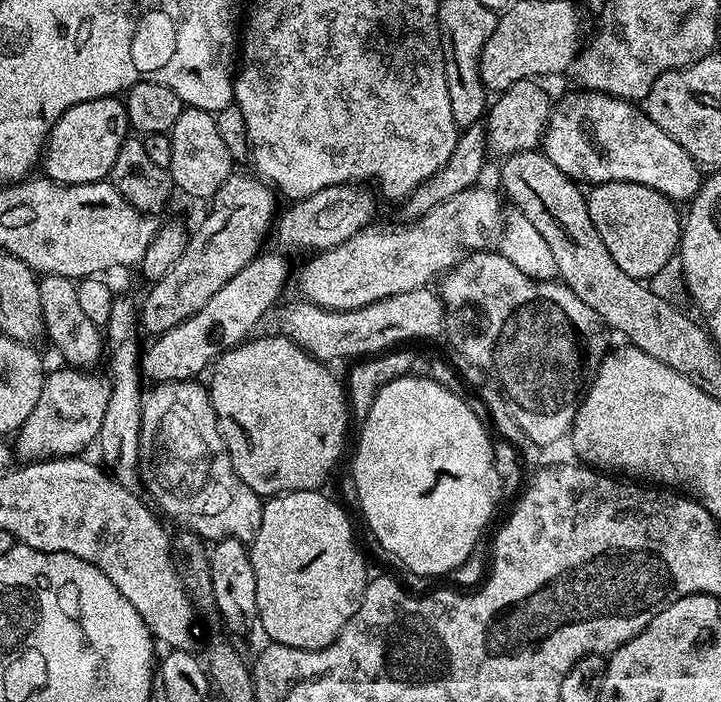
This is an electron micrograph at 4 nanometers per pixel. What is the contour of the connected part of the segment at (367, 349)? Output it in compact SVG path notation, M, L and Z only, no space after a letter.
M428 286L382 298L352 312L330 312L316 304L299 303L288 304L281 310L279 331L300 348L305 348L311 356L325 362L333 362L339 356L371 358L407 345L404 344L407 340L428 340L446 328L444 301L439 291Z

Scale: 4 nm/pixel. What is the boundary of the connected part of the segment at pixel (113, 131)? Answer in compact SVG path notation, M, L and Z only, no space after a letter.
M103 96L90 102L78 102L78 106L70 106L70 110L58 118L48 135L48 143L42 153L43 175L55 184L85 184L103 180L111 173L114 158L118 158L118 150L122 150L122 142L129 136L123 99Z

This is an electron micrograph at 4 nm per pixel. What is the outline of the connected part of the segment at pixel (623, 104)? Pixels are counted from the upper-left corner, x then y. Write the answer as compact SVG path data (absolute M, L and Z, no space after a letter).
M575 90L561 104L555 105L552 117L548 120L548 129L544 132L542 151L544 155L558 166L570 179L577 182L589 180L595 186L606 182L641 184L658 190L673 202L691 202L700 190L702 183L701 165L690 155L662 126L658 126L648 117L643 107L631 100L619 100L617 96L609 96L606 92L590 92Z

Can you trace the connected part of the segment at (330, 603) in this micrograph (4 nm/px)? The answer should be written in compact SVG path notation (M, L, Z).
M313 490L310 492L284 492L281 496L273 496L264 500L262 510L262 526L258 526L258 534L250 542L252 553L252 565L254 566L254 582L258 582L258 624L268 635L267 639L274 644L301 648L302 650L318 650L330 646L340 637L340 631L354 618L358 606L364 597L364 591L370 579L370 571L364 565L364 556L356 545L356 536L352 533L352 520L331 500L323 496L323 491Z

